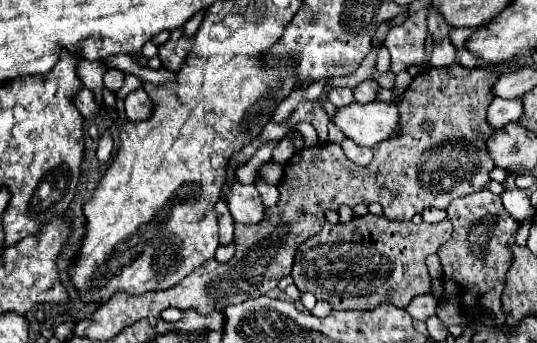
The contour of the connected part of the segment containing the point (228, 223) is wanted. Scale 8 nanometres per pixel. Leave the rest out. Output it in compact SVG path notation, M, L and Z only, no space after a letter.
M217 201L215 211L219 217L219 243L229 245L233 241L233 217L231 217L225 201Z

